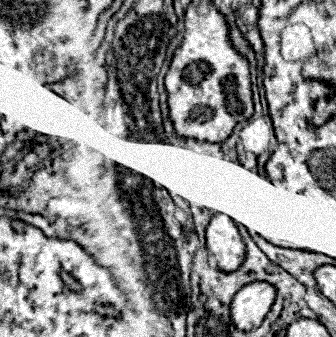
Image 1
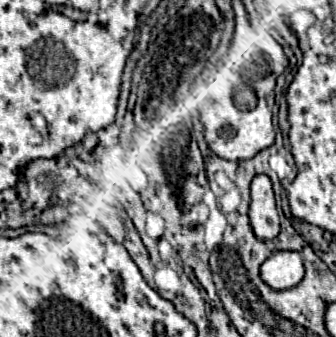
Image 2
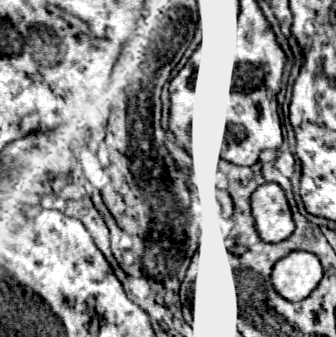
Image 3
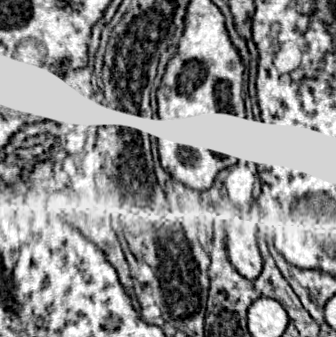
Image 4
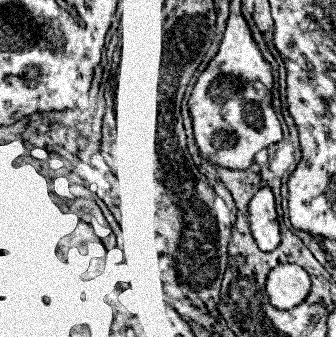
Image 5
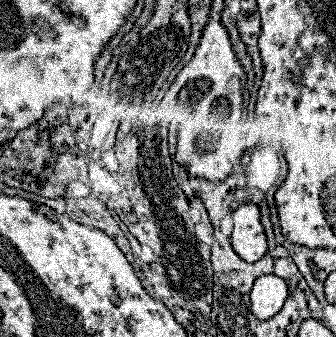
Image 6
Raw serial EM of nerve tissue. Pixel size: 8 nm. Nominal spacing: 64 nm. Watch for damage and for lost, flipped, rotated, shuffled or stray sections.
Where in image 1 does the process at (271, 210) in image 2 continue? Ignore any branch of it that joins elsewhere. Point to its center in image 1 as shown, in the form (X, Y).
(223, 241)

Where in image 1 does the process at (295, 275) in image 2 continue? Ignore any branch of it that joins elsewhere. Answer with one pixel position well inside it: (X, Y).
(252, 304)

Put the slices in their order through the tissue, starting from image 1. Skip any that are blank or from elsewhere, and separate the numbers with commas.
1, 4, 6, 5, 3, 2

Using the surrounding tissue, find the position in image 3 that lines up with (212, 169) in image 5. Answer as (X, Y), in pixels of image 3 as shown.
(185, 164)

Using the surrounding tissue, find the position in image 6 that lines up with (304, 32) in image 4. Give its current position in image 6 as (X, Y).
(305, 47)

